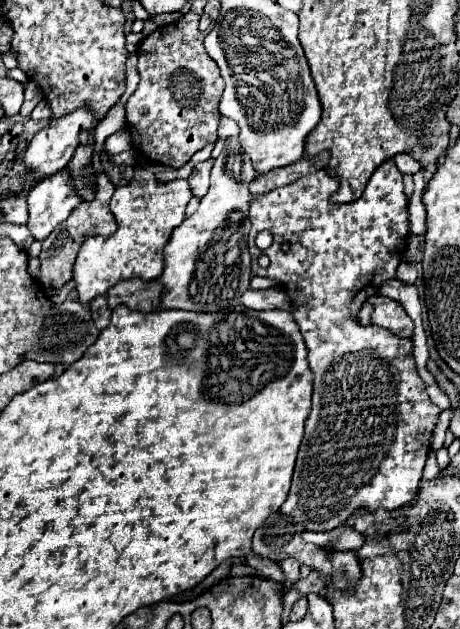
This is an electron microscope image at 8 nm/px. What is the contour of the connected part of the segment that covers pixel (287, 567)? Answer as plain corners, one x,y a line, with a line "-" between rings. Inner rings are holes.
285,558
281,562
281,568
283,568
283,572
285,572
289,582
297,582
299,580
299,562
295,558

